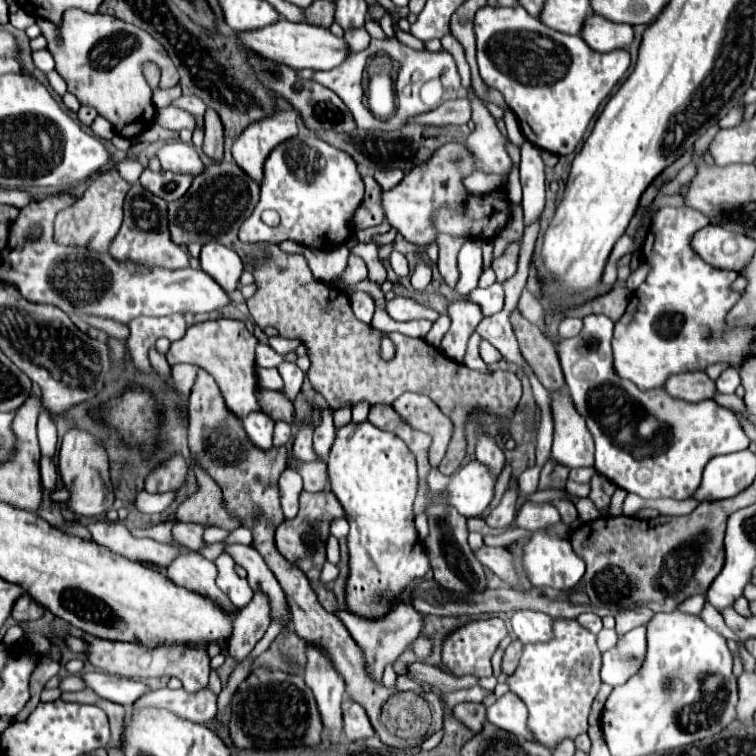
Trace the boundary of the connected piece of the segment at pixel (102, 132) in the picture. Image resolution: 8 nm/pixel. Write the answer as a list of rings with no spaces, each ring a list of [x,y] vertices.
[[[96,117],[96,119],[94,119],[92,131],[94,131],[94,135],[98,135],[98,137],[102,137],[102,139],[112,139],[112,137],[114,137],[114,127],[112,127],[112,123],[110,123],[108,119],[104,119],[104,117]]]

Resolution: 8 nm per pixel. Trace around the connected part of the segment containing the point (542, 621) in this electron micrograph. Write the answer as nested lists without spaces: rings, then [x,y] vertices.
[[[514,611],[512,631],[522,643],[544,643],[552,639],[552,617],[540,611]]]

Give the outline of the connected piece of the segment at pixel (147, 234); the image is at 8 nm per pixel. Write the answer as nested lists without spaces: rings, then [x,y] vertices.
[[[140,183],[132,185],[124,199],[124,221],[110,245],[110,255],[120,263],[136,263],[144,267],[164,267],[164,269],[184,269],[190,265],[188,253],[172,243],[168,231],[168,209],[166,201],[144,191]]]

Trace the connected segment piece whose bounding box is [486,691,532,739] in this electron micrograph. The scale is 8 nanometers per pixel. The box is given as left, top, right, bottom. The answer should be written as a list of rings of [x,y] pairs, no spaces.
[[[510,691],[486,709],[486,719],[490,723],[494,723],[496,727],[500,727],[504,731],[512,731],[524,739],[532,739],[530,731],[526,727],[526,717],[528,717],[528,709]]]

